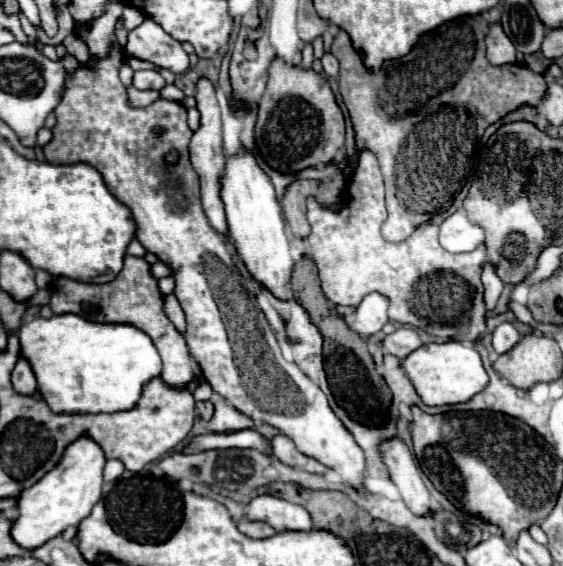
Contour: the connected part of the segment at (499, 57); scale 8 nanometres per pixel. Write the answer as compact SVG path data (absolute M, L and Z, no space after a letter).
M491 23L489 33L485 37L485 43L487 43L487 59L493 65L515 63L515 45L505 35L501 23Z

